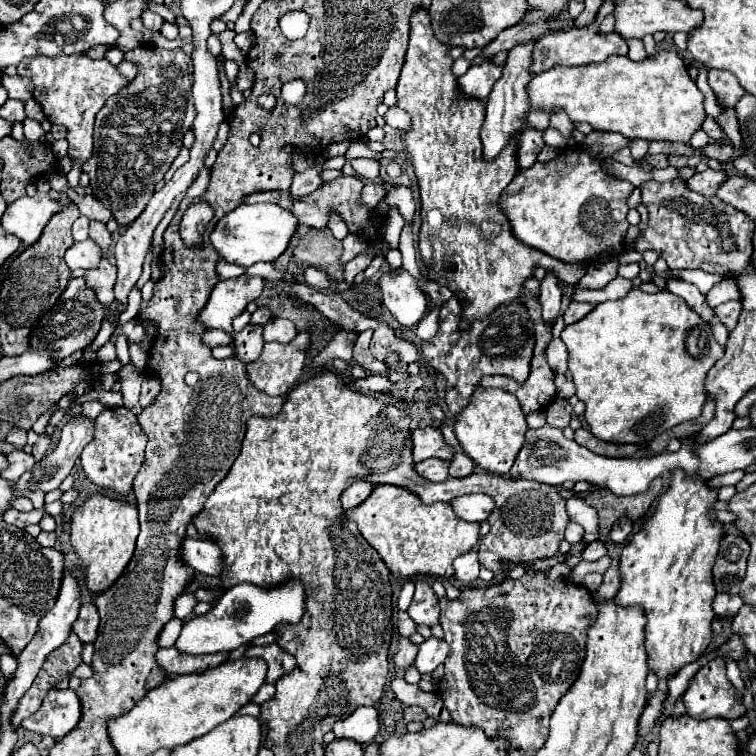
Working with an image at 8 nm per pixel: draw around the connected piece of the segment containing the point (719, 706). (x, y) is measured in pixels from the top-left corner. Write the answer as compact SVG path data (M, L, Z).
M715 658L703 666L683 694L683 704L691 718L727 718L735 720L745 714L741 692L725 674L725 660Z

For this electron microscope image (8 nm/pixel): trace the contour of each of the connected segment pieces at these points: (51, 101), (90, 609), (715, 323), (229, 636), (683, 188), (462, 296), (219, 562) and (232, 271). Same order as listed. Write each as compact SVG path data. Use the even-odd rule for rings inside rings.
M59 54L59 56L33 56L19 62L19 74L27 76L35 84L33 98L41 104L47 120L51 124L61 124L67 128L69 158L73 160L73 170L67 174L69 186L79 184L81 164L89 160L93 150L93 122L97 112L103 108L109 96L117 94L127 86L127 78L119 74L117 66L109 60L91 60L87 54Z
M85 604L79 610L79 618L73 624L73 632L79 636L83 644L89 644L97 636L97 626L99 626L99 614L95 604Z
M713 316L709 324L711 324L711 328L713 328L713 334L715 334L717 342L719 342L721 346L725 346L725 342L727 342L727 336L729 336L727 328L725 328L725 326L719 322L719 318L717 318L717 316Z
M299 580L281 584L279 588L255 588L253 584L237 584L223 592L211 612L185 622L181 636L177 638L177 648L187 654L231 652L257 636L269 634L279 624L297 624L303 618L303 612L305 588L299 584Z
M677 178L673 182L647 182L641 186L643 204L649 210L649 226L635 240L633 248L639 252L655 250L671 270L699 268L711 274L733 278L745 272L753 252L749 224L755 224L737 208L719 202L715 196L699 196L687 188L687 182Z
M417 8L417 12L413 12L411 16L411 38L409 38L409 50L407 50L407 56L405 56L405 66L403 66L403 72L401 72L401 78L399 78L399 84L397 84L397 106L403 108L411 120L413 120L413 126L409 132L405 132L405 144L407 144L407 150L413 158L413 166L415 166L415 174L417 174L417 180L419 180L419 190L421 190L421 240L419 240L419 252L421 252L421 258L423 262L427 262L427 278L431 280L437 280L439 284L447 286L457 298L459 302L463 304L463 320L461 320L461 328L467 328L467 324L471 324L473 320L485 320L495 308L499 308L501 304L507 304L511 300L515 300L521 290L523 290L523 282L533 274L533 270L537 266L543 266L545 270L553 270L553 272L561 272L561 282L569 284L569 286L575 286L581 276L587 272L587 264L567 264L567 262L561 262L561 260L555 260L551 256L547 256L545 252L539 252L537 248L527 248L527 244L519 244L519 240L515 240L515 236L511 236L511 226L507 224L507 216L503 216L503 210L499 208L499 196L501 192L511 184L513 176L519 174L519 164L515 164L515 140L511 140L511 144L507 144L507 148L503 148L503 152L499 156L495 156L495 160L483 160L483 144L479 140L479 128L483 124L483 118L485 118L485 102L481 100L471 100L469 96L459 96L459 82L457 82L457 76L451 72L451 66L453 66L453 58L449 56L449 50L451 46L435 40L435 34L431 32L431 18L427 14L425 8ZM447 264L453 264L455 270L451 272L447 268Z
M185 538L181 544L181 558L201 574L217 578L219 572L223 572L223 554L213 542Z
M221 260L221 262L217 264L217 272L219 272L221 278L235 278L235 276L239 276L239 274L245 274L247 268L237 266L237 264L227 264L225 260Z

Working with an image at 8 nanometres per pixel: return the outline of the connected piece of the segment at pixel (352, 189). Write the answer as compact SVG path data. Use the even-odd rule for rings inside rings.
M339 176L333 182L325 182L321 188L317 188L313 194L303 196L303 198L293 198L289 192L281 192L281 190L271 190L271 192L257 192L247 196L243 202L245 204L257 204L257 202L273 202L279 204L287 210L291 210L301 224L311 226L311 228L327 228L329 222L329 212L337 212L343 222L347 224L351 234L361 236L365 242L381 242L383 240L383 224L385 224L385 216L377 214L375 210L369 210L363 200L361 200L361 190L363 190L363 182L359 178L353 176Z

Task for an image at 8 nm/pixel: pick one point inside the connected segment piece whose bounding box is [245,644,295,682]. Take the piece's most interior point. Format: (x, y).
(280, 662)

